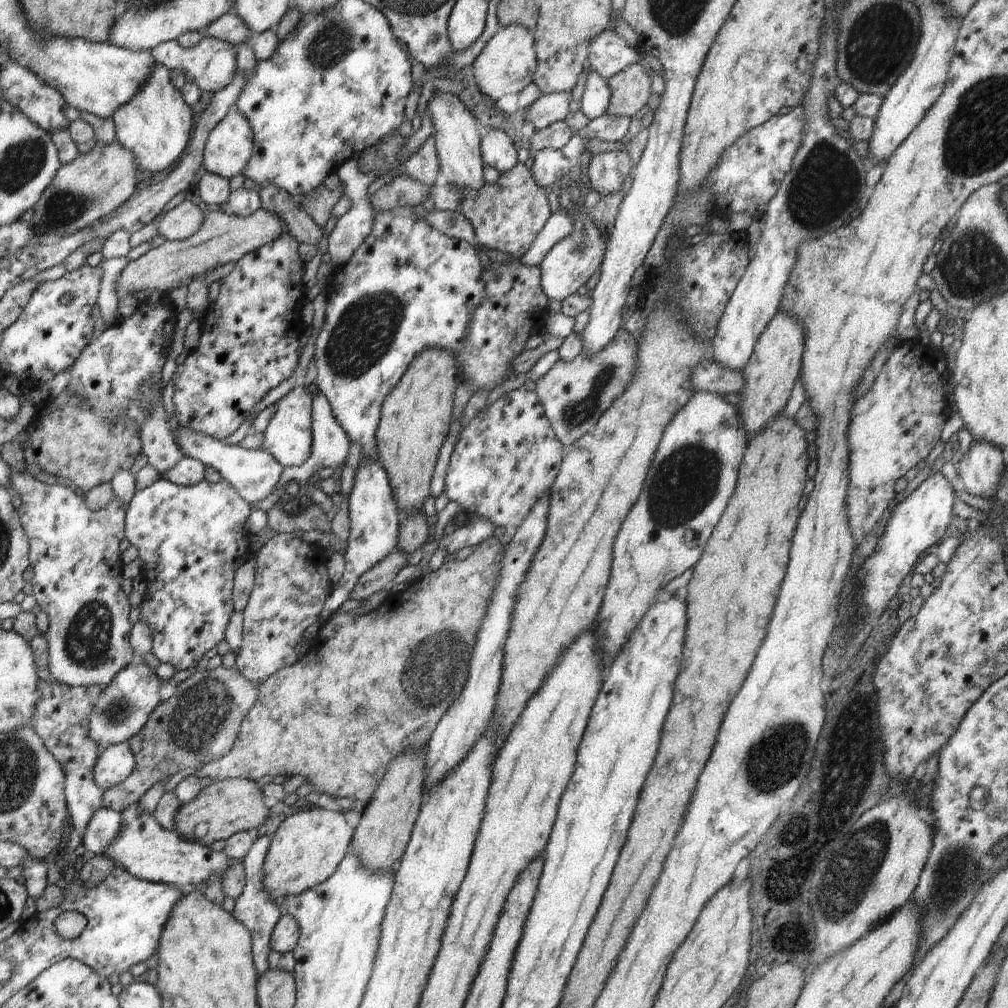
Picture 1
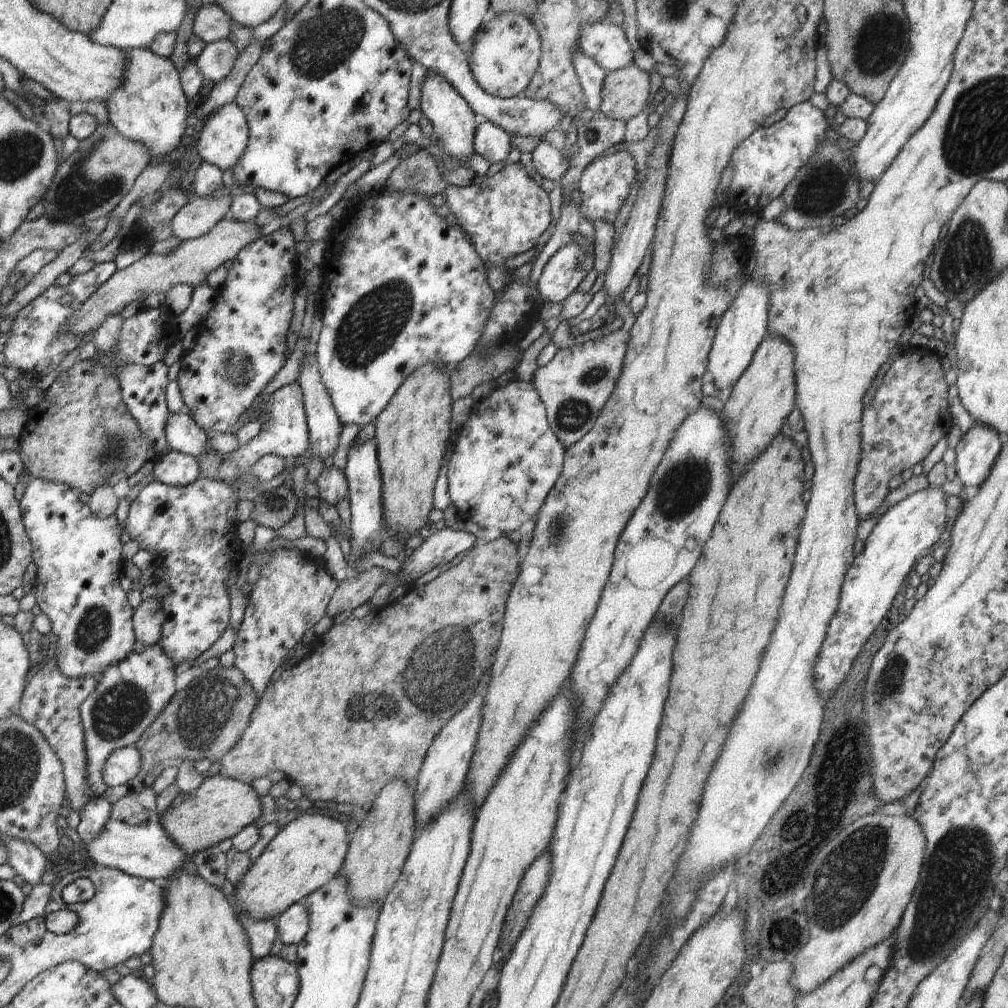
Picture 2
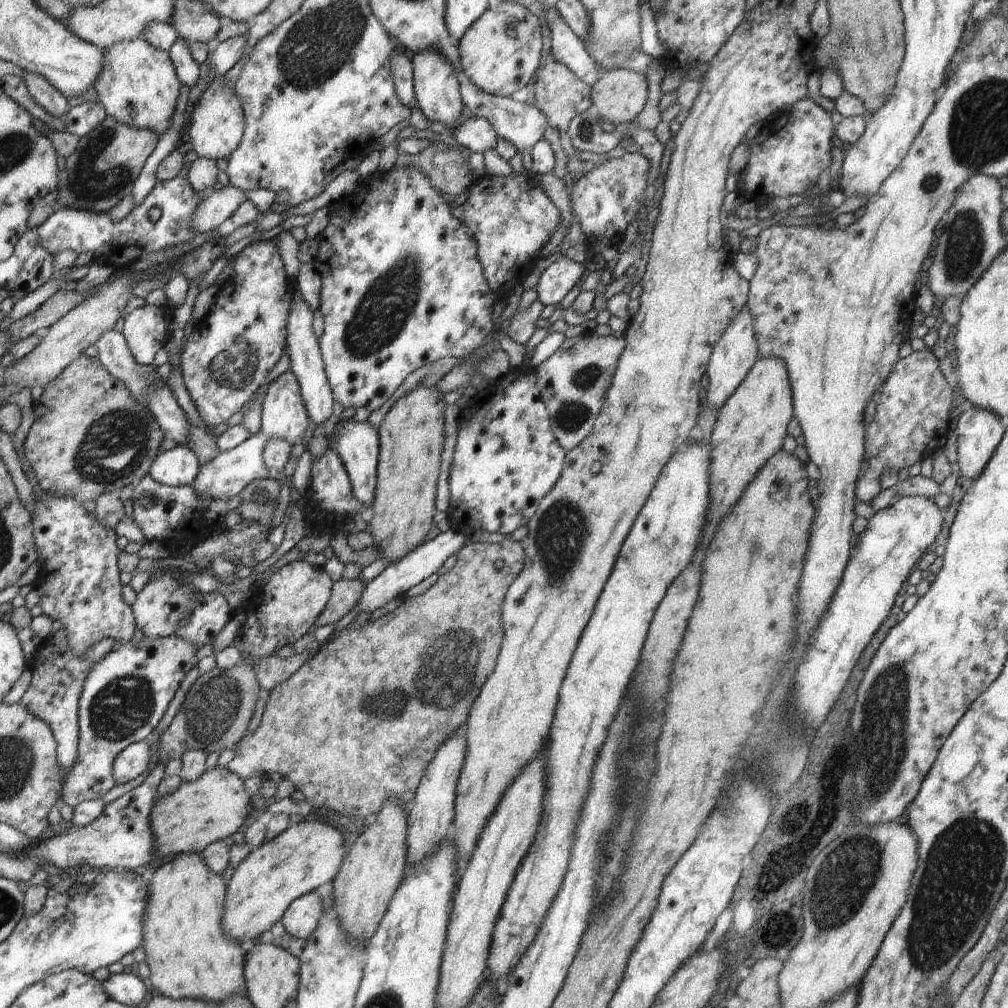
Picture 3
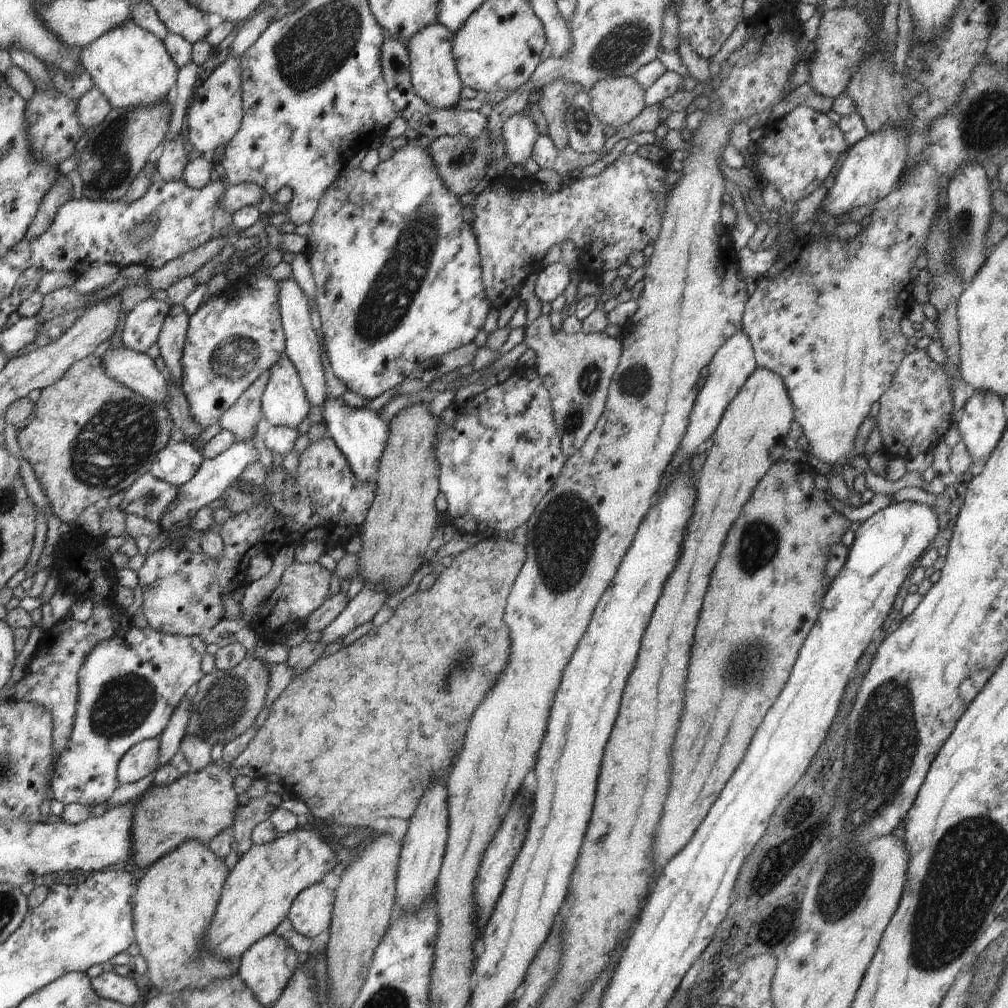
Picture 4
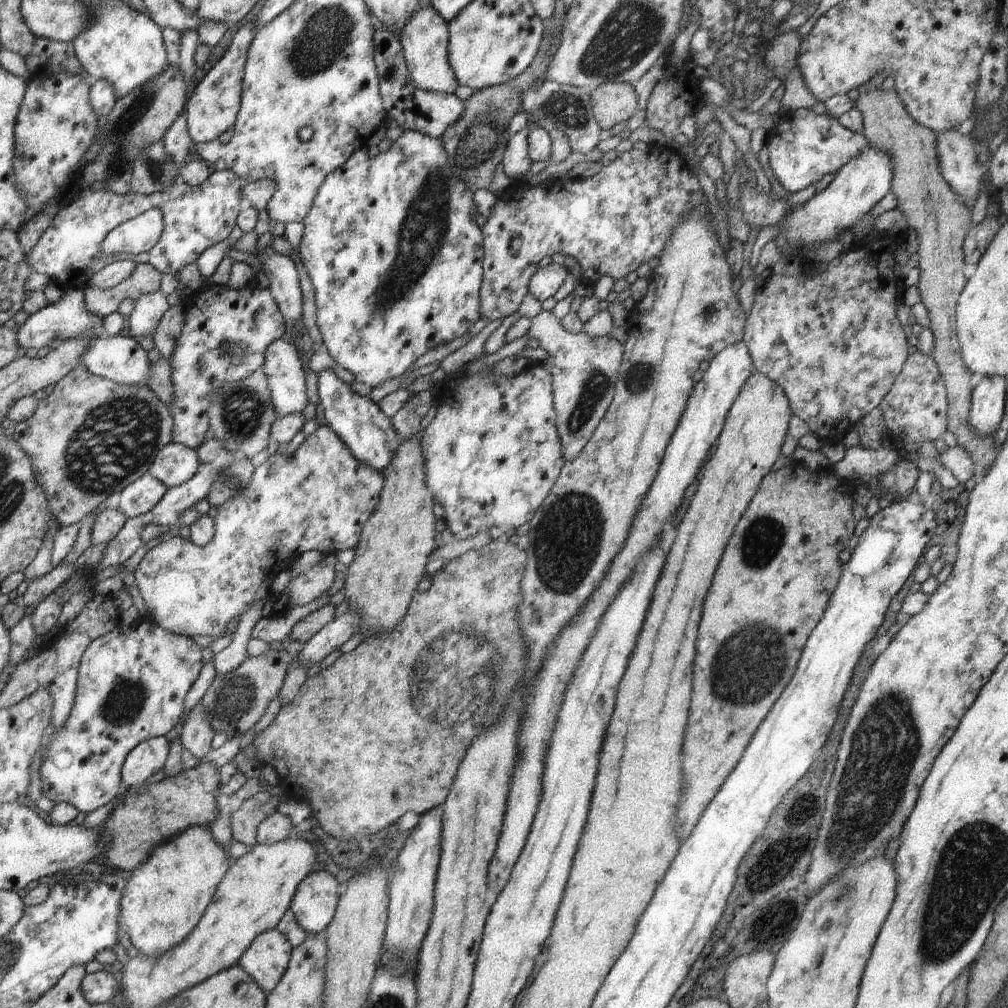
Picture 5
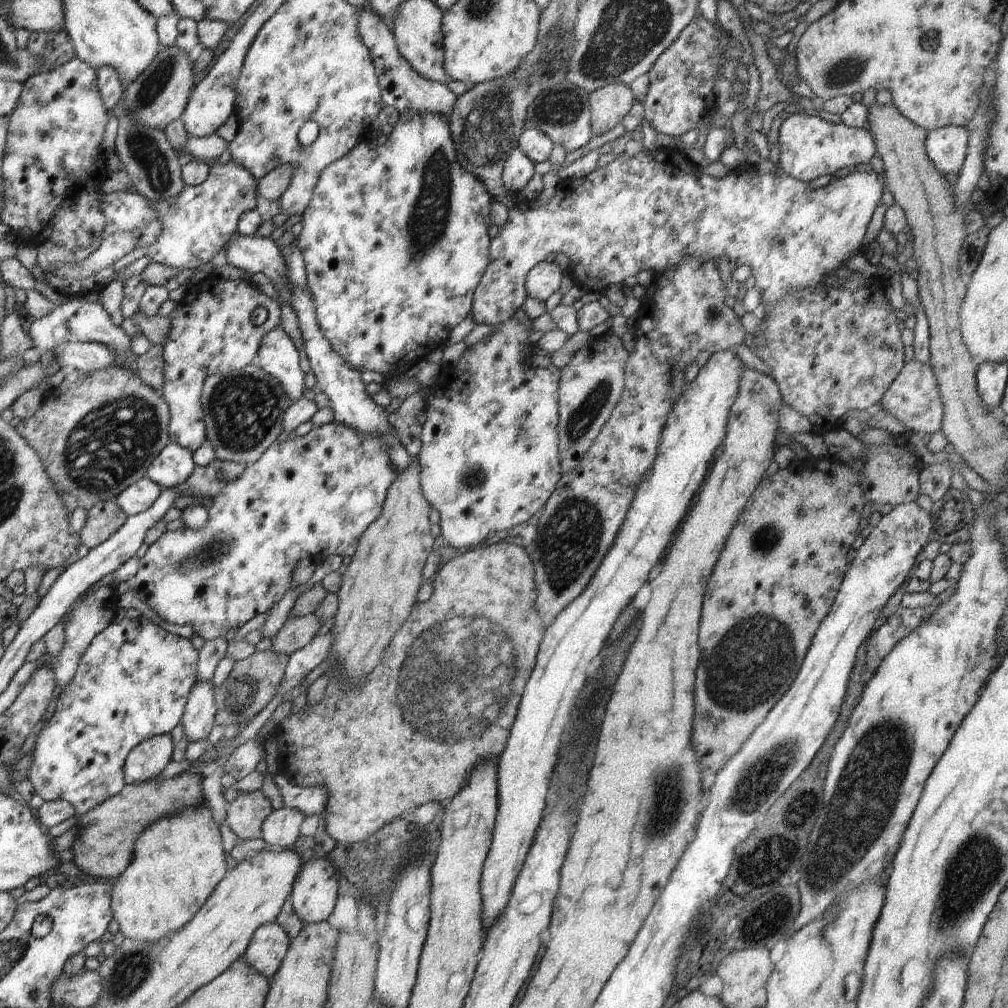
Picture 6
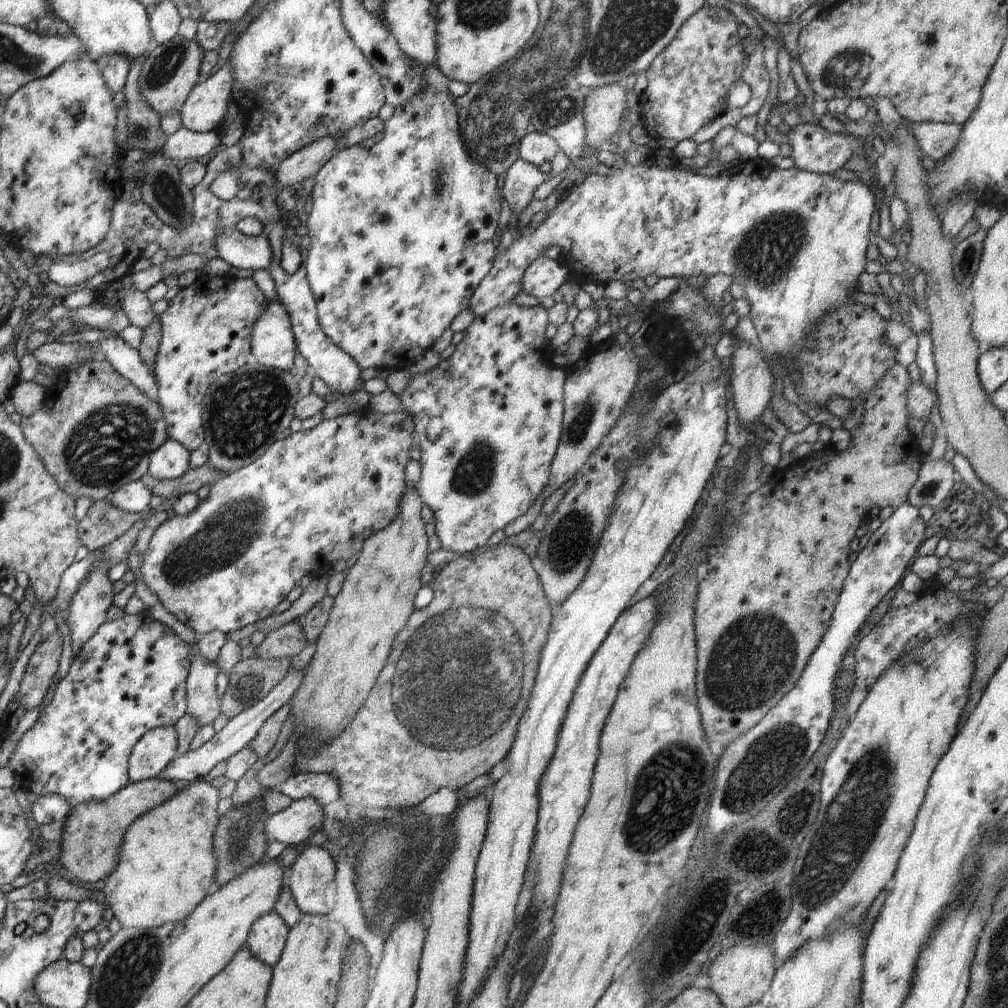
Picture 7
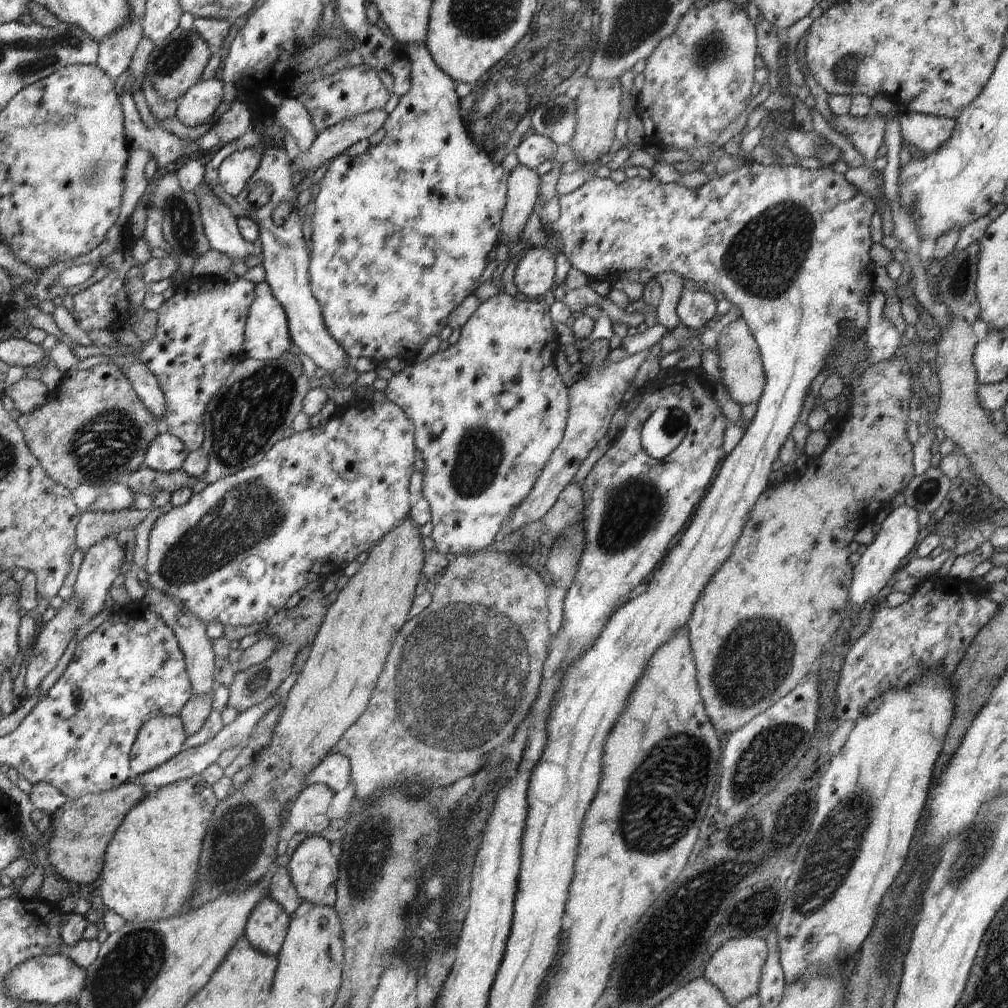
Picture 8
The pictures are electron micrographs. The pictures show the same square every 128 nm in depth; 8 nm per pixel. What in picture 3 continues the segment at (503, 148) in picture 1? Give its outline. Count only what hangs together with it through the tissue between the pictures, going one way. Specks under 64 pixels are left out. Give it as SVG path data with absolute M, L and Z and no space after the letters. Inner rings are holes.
M472 116L462 122L458 128L452 130L452 136L458 144L464 148L470 148L472 153L494 150L496 138L499 138L494 126L486 118L480 116Z

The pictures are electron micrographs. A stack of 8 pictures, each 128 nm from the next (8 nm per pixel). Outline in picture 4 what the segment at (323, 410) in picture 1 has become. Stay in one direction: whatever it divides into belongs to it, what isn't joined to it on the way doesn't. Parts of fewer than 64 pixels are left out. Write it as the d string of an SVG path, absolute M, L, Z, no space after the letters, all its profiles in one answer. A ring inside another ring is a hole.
M290 276L288 279L278 280L278 306L281 314L281 323L285 336L285 354L288 360L294 364L300 376L302 386L308 396L310 406L322 408L326 398L330 395L329 388L326 386L326 376L322 366L322 350L319 338L314 332L311 321L311 309L308 306L308 299L296 280Z

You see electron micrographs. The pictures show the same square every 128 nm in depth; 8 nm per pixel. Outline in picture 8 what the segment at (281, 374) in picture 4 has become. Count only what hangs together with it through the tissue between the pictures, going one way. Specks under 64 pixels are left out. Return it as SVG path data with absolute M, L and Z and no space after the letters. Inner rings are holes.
M265 281L255 284L254 303L250 308L243 341L245 356L249 359L264 362L276 361L284 358L284 353L289 352L292 344L284 308L272 295L271 289Z

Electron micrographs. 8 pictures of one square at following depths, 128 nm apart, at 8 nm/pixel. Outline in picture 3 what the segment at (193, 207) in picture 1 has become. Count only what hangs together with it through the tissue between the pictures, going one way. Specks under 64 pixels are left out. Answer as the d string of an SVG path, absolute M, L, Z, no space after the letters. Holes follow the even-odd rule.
M226 186L214 191L198 206L196 214L192 214L192 228L196 232L214 232L228 218L238 210L240 204L248 201L244 191L239 188Z

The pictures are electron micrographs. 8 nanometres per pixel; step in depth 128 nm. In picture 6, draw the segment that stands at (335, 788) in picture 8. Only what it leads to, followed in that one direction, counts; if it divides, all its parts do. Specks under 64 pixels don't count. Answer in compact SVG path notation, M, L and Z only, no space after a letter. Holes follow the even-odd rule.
M280 772L273 776L280 789L284 808L298 810L304 817L320 815L325 812L329 793L323 787L300 787L292 785Z

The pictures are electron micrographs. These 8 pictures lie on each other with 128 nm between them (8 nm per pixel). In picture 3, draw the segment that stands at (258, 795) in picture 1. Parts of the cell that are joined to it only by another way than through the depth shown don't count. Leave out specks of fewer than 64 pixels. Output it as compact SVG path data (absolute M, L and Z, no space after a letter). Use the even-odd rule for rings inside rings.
M225 766L208 768L198 780L182 781L170 796L162 796L154 802L150 812L154 854L160 861L165 861L182 853L202 852L209 844L223 841L231 834L237 836L252 808L239 776Z

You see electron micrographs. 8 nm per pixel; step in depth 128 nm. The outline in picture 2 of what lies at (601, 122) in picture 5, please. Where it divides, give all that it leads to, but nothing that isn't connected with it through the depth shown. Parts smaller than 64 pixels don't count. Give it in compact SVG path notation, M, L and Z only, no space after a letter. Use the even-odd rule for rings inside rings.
M632 62L620 70L607 72L600 115L626 122L640 114L650 98L649 74Z

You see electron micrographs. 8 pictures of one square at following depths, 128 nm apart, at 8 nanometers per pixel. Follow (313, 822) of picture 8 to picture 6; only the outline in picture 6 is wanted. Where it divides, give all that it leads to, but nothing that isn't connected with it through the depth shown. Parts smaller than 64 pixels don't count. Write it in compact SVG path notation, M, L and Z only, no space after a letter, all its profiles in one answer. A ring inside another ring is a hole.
M295 809L274 810L262 824L261 839L273 849L293 849L305 818Z

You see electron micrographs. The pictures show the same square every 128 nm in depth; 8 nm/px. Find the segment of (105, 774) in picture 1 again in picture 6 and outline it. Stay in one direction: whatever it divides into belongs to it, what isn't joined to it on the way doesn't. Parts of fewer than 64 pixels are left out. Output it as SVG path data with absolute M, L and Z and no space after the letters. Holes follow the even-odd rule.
M157 735L138 744L126 758L123 772L127 785L156 779L171 762L173 743L171 735Z

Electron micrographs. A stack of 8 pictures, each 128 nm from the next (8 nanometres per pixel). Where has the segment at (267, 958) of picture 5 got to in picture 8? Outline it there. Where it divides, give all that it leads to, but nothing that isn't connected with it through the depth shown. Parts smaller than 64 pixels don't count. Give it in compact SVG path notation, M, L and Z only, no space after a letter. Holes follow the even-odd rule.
M269 896L254 908L245 927L245 938L260 953L277 957L284 945L290 917Z

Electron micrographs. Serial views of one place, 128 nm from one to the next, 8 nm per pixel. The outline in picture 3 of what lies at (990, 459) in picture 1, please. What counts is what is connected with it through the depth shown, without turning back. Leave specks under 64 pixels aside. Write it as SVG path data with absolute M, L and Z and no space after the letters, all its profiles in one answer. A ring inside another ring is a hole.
M967 406L952 423L952 434L957 437L957 462L961 474L976 480L992 458L1005 432L1001 419L994 412Z

